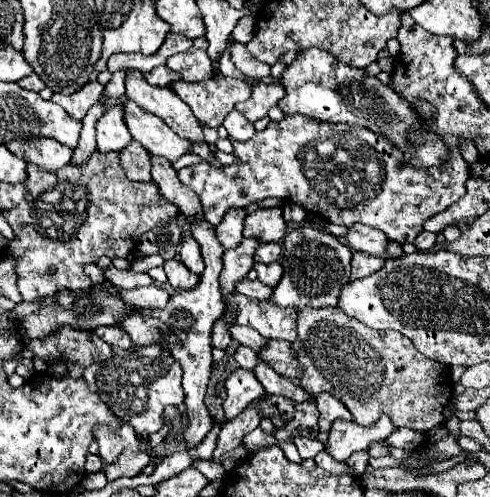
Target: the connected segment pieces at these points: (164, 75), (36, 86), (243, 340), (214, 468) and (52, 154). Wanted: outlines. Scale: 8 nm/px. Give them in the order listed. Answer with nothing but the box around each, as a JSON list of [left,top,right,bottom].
[[147,65,181,87],[17,73,45,91],[231,323,267,351],[191,459,225,481],[3,139,73,171]]

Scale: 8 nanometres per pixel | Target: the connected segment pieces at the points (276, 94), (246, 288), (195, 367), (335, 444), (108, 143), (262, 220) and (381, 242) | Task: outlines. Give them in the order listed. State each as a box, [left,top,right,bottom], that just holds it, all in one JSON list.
[[237,83,285,121],[237,279,273,301],[141,215,225,449],[325,415,395,461],[97,103,133,153],[243,207,285,243],[347,223,387,257]]

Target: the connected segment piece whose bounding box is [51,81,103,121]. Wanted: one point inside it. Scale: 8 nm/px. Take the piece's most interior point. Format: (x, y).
(77, 105)

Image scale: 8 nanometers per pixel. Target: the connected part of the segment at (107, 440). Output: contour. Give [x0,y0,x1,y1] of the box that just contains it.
[95,423,139,463]

